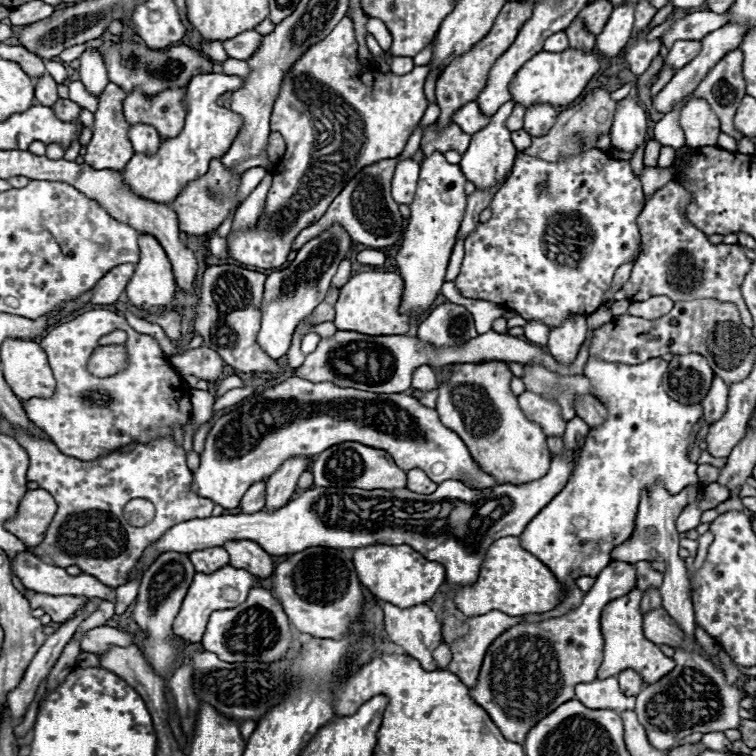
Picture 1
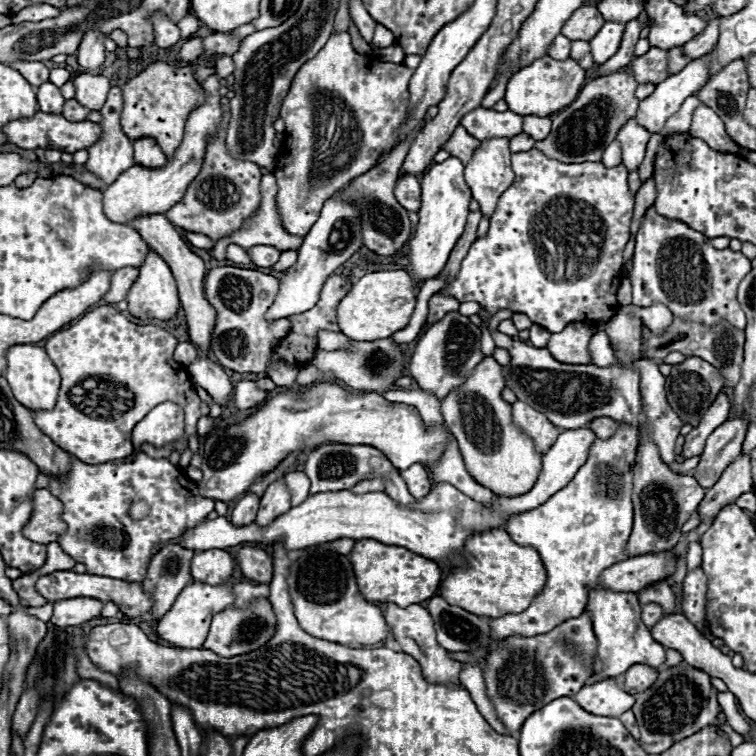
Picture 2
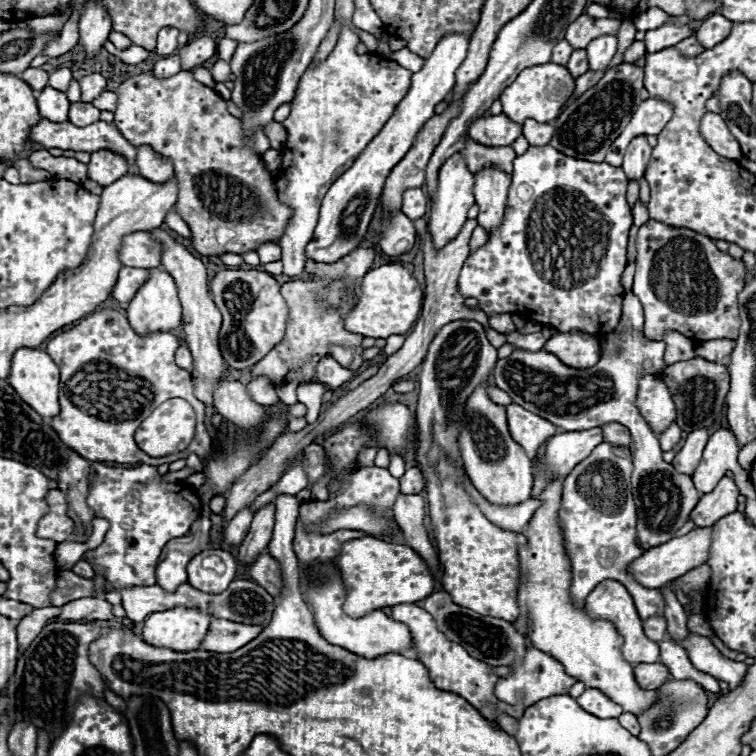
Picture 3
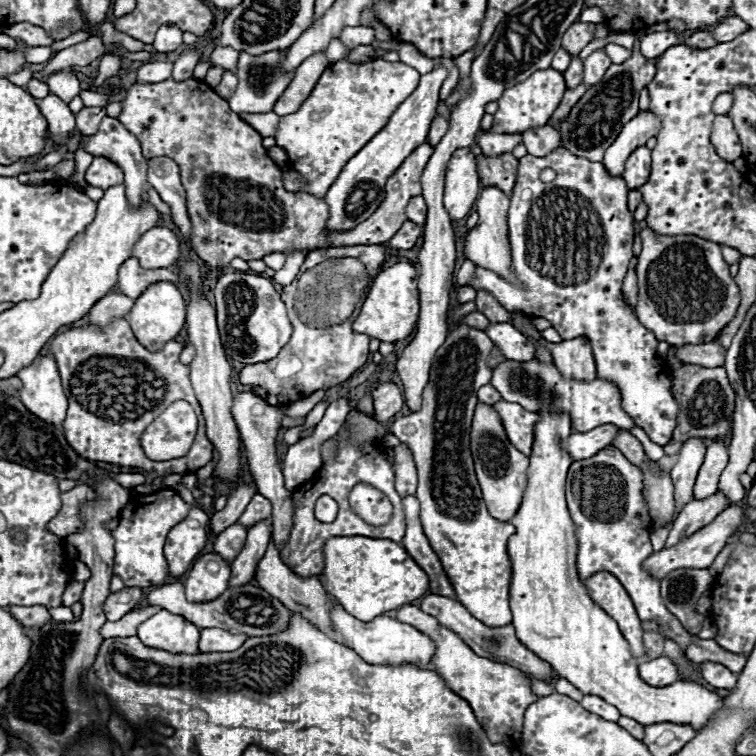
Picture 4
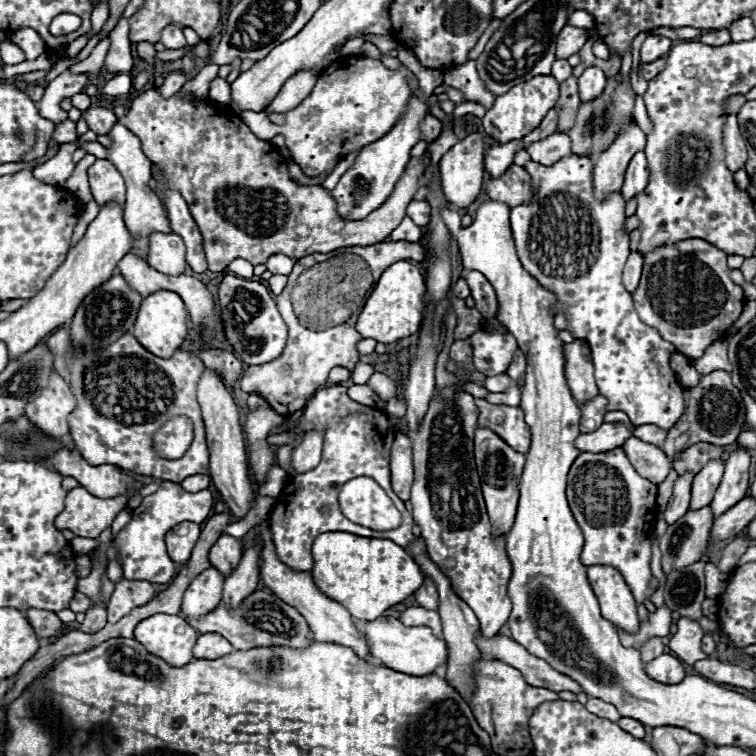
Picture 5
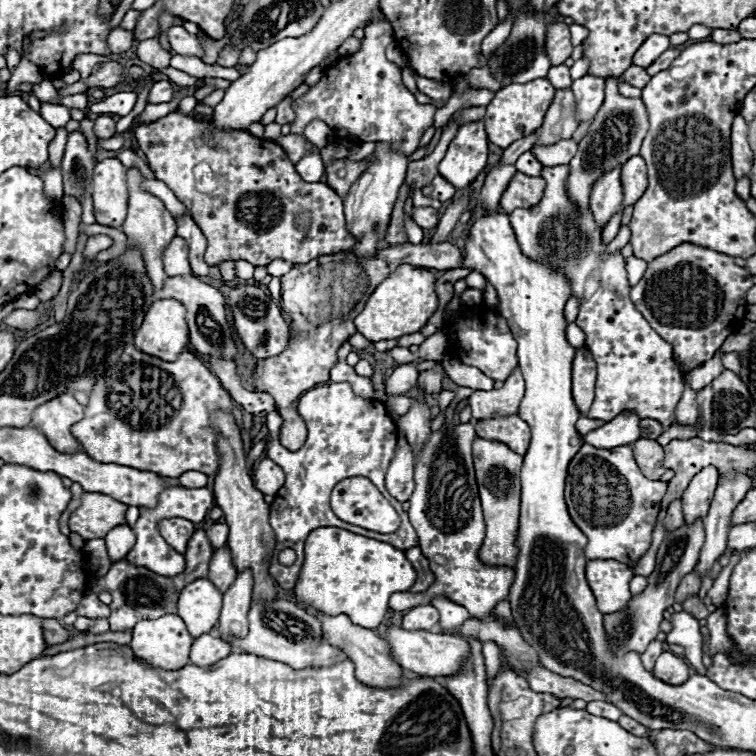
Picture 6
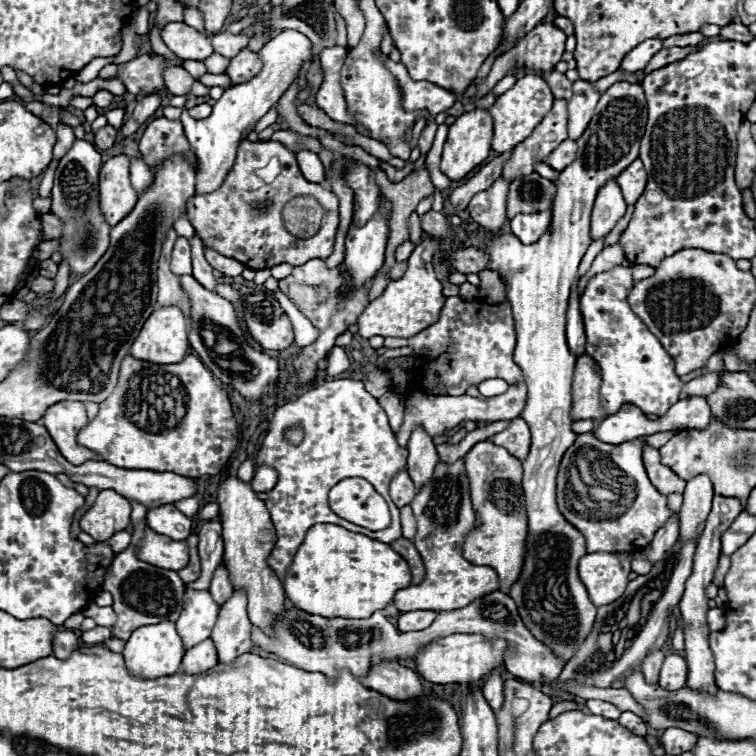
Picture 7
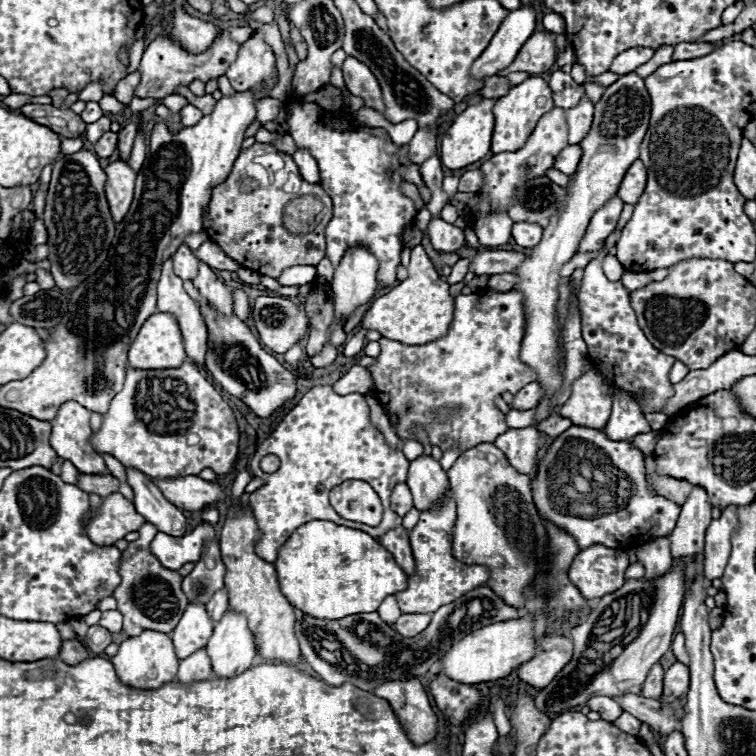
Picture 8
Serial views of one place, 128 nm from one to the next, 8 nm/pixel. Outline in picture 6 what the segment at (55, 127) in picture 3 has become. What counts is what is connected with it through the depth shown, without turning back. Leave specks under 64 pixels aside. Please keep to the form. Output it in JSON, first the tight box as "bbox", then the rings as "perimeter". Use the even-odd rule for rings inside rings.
{"bbox":[122,166,176,286],"perimeter":[[[130,166],[126,170],[126,186],[128,186],[130,198],[128,198],[128,216],[126,216],[124,224],[122,224],[122,230],[128,236],[130,248],[140,252],[140,256],[144,260],[144,266],[146,266],[146,274],[150,276],[152,284],[160,286],[160,282],[164,282],[164,278],[168,278],[164,274],[160,256],[162,256],[164,246],[168,246],[168,242],[176,236],[176,220],[156,196],[142,190],[142,172],[140,172],[140,168]]]}

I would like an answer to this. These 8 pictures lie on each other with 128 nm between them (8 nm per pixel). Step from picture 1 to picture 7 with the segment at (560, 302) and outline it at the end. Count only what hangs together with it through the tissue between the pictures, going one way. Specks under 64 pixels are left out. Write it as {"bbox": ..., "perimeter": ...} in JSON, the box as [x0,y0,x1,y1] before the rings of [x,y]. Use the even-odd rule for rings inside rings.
{"bbox":[510,208,684,416],"perimeter":[[[552,208],[536,214],[516,214],[510,220],[510,228],[522,244],[534,244],[548,230],[548,222],[552,222]],[[622,265],[610,272],[596,274],[588,280],[580,298],[580,312],[586,328],[586,354],[600,366],[602,410],[606,416],[616,414],[622,404],[634,404],[644,414],[664,416],[680,400],[684,382],[674,372],[674,360],[646,324],[630,310],[628,292],[634,281],[632,269]]]}

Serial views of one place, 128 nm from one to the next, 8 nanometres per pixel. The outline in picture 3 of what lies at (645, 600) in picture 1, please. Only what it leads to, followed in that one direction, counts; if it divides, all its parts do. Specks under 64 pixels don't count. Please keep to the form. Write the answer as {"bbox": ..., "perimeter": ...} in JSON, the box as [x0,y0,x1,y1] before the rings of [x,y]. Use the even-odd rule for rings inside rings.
{"bbox":[644,616,666,642],"perimeter":[[[662,616],[646,618],[644,620],[644,634],[654,642],[662,642],[664,634],[666,634],[666,618],[662,618]]]}

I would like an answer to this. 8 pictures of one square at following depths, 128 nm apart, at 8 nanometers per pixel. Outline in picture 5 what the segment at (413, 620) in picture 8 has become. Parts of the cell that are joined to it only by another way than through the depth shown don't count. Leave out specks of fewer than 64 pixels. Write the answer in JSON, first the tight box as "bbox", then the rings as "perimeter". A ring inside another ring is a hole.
{"bbox":[400,606,444,638],"perimeter":[[[410,606],[402,612],[400,620],[406,624],[406,626],[428,626],[432,628],[434,636],[438,638],[444,638],[442,636],[442,620],[438,616],[438,612],[432,612],[432,610],[424,610],[422,606]]]}

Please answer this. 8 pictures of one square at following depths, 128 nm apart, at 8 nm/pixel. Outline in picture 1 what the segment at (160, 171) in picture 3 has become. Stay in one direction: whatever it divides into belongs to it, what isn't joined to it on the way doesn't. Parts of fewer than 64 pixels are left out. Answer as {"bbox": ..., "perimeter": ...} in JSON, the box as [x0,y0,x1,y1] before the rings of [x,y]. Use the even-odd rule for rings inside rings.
{"bbox":[128,124,160,154],"perimeter":[[[132,124],[128,130],[128,138],[134,150],[142,154],[154,154],[156,146],[160,146],[160,136],[150,124]]]}

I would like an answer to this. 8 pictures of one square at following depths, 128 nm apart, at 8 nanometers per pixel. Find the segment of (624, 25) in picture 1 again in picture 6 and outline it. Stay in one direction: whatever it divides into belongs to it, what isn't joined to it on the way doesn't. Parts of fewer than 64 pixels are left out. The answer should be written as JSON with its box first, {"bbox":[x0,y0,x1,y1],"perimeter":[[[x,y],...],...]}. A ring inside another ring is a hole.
{"bbox":[572,74,604,122],"perimeter":[[[586,74],[584,78],[572,82],[572,90],[576,96],[578,122],[594,118],[604,102],[604,78]]]}

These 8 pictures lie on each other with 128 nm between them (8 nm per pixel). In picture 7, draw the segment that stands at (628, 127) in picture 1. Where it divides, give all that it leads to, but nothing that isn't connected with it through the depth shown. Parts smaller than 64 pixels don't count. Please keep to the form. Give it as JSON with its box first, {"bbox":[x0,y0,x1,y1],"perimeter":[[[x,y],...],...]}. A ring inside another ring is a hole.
{"bbox":[578,158,646,278],"perimeter":[[[636,158],[626,170],[622,170],[618,174],[616,182],[622,188],[622,194],[624,194],[626,204],[636,204],[636,200],[640,198],[640,194],[646,188],[646,170],[644,170],[640,158]],[[604,238],[594,240],[594,242],[590,244],[590,248],[586,250],[586,254],[584,254],[582,262],[580,262],[580,268],[578,268],[578,278],[580,278],[582,274],[586,274],[586,272],[588,272],[588,268],[590,268],[590,264],[592,264],[592,260],[594,260],[594,258],[602,252],[602,248],[604,248]]]}

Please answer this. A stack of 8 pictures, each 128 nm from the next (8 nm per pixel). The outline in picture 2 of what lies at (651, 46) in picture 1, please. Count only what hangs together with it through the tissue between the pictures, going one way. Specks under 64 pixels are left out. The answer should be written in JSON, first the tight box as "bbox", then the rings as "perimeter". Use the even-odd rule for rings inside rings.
{"bbox":[630,48,670,84],"perimeter":[[[650,48],[646,54],[636,56],[630,64],[632,64],[632,74],[636,76],[638,82],[660,84],[664,78],[670,76],[666,72],[668,52],[660,50],[660,48]]]}

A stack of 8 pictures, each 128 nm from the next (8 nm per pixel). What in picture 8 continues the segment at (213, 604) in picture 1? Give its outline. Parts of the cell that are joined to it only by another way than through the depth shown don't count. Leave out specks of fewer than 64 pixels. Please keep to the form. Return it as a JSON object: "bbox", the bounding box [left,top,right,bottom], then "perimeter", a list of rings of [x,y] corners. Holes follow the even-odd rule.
{"bbox":[112,630,180,690],"perimeter":[[[144,630],[140,636],[126,638],[120,644],[118,654],[112,658],[118,678],[122,682],[128,682],[128,686],[136,686],[142,690],[148,690],[148,686],[160,686],[160,682],[170,682],[172,678],[176,678],[178,662],[180,660],[176,658],[172,638],[156,630]]]}

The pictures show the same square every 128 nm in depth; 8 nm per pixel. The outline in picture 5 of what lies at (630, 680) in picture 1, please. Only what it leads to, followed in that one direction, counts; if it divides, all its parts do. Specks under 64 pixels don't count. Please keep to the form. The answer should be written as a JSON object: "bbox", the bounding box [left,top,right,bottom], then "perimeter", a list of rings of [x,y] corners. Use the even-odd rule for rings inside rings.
{"bbox":[644,654,686,684],"perimeter":[[[662,654],[662,656],[654,658],[652,662],[648,662],[644,666],[644,670],[652,680],[664,682],[664,684],[676,684],[686,676],[682,662],[670,654]]]}

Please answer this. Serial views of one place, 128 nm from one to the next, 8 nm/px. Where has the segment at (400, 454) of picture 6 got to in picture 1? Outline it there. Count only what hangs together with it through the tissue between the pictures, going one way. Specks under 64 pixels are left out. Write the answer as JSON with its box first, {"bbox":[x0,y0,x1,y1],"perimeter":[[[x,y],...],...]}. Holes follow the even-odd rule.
{"bbox":[406,470,438,494],"perimeter":[[[408,470],[408,486],[406,488],[416,494],[432,494],[432,492],[436,492],[438,484],[432,482],[422,470]]]}

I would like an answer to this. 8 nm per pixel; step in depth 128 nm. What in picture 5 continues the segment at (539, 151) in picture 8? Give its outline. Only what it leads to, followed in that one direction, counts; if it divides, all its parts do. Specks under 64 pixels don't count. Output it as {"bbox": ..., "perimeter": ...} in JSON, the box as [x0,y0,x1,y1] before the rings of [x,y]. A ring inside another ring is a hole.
{"bbox":[556,74,580,132],"perimeter":[[[574,74],[568,80],[560,82],[560,98],[558,98],[556,106],[560,108],[556,132],[568,132],[574,126],[576,110],[580,106],[580,98],[578,98],[578,78]]]}

